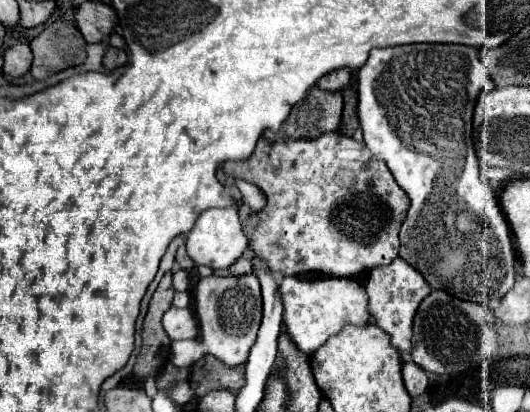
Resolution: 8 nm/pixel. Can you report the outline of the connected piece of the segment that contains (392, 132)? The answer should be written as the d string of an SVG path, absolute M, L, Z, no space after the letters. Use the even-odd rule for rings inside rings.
M410 44L410 46L392 46L392 48L376 48L370 52L366 64L360 68L358 74L358 118L364 132L364 142L368 150L382 158L400 188L410 198L410 210L408 216L400 228L400 258L404 258L408 264L412 264L432 288L446 290L452 296L458 296L462 300L472 300L478 304L488 304L492 298L502 298L514 284L514 250L512 250L512 238L508 222L502 214L502 208L498 204L496 192L488 186L488 182L480 174L480 160L476 156L476 150L470 140L472 130L472 114L474 104L478 102L478 96L482 92L488 92L494 88L494 82L488 76L488 70L480 58L480 52L472 46L454 46L454 44Z

